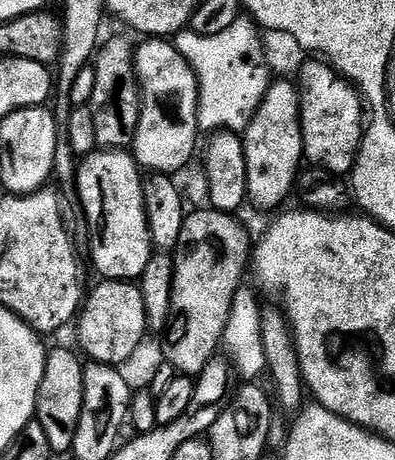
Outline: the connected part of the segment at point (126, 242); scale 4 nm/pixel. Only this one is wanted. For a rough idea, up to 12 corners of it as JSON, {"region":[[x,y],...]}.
{"region":[[133,153],[78,170],[101,277],[141,279],[156,252]]}

